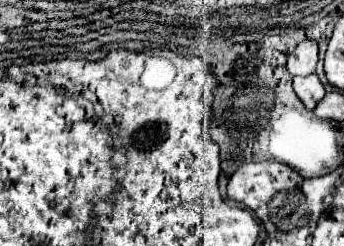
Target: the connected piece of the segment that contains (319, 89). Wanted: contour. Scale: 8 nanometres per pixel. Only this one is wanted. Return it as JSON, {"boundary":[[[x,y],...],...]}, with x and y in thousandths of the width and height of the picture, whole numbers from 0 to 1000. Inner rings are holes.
{"boundary":[[[919,297],[884,305],[884,313],[855,313],[855,378],[872,394],[872,411],[907,451],[919,419],[942,394],[942,346],[930,337]]]}

